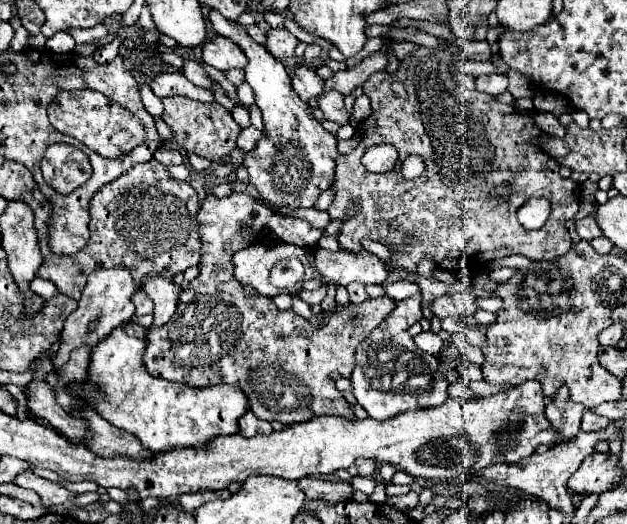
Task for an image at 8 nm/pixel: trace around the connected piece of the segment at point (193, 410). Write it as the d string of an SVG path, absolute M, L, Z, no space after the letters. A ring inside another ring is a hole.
M133 322L121 324L101 340L91 354L89 384L77 392L83 394L93 410L107 418L113 426L131 432L153 454L173 448L201 448L217 436L237 434L237 420L249 408L247 396L237 386L195 388L187 384L153 378L143 364L147 330Z

